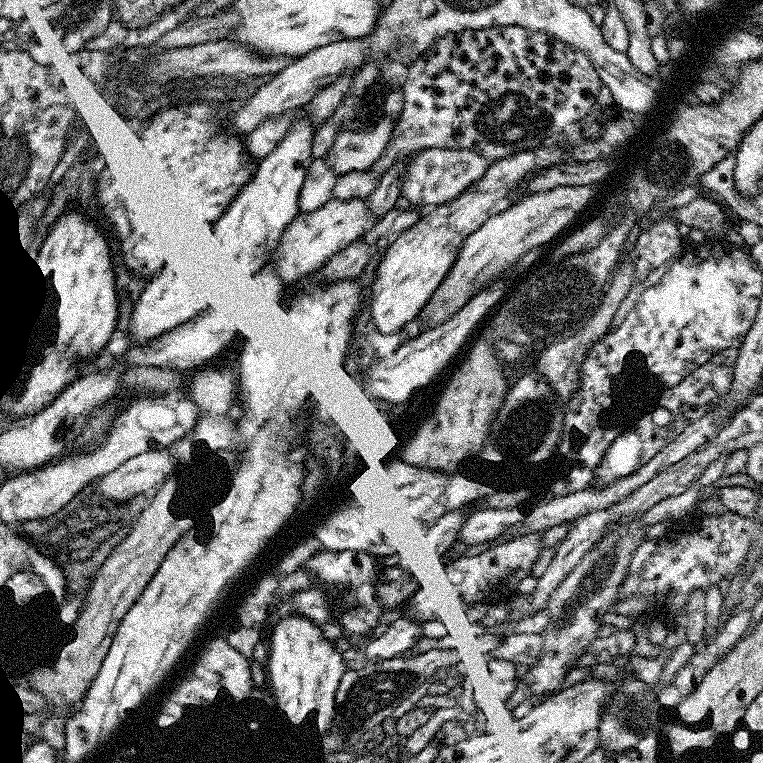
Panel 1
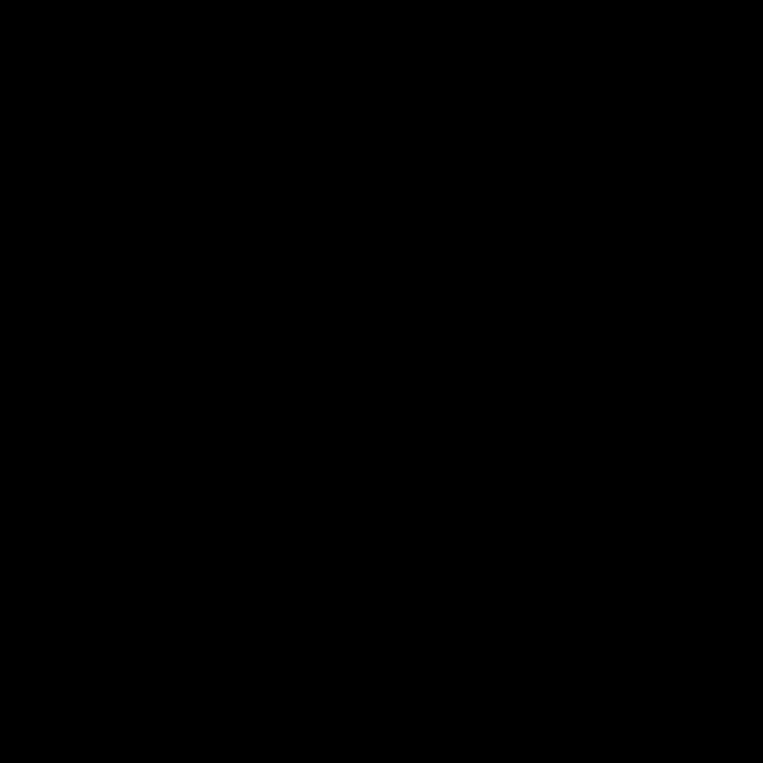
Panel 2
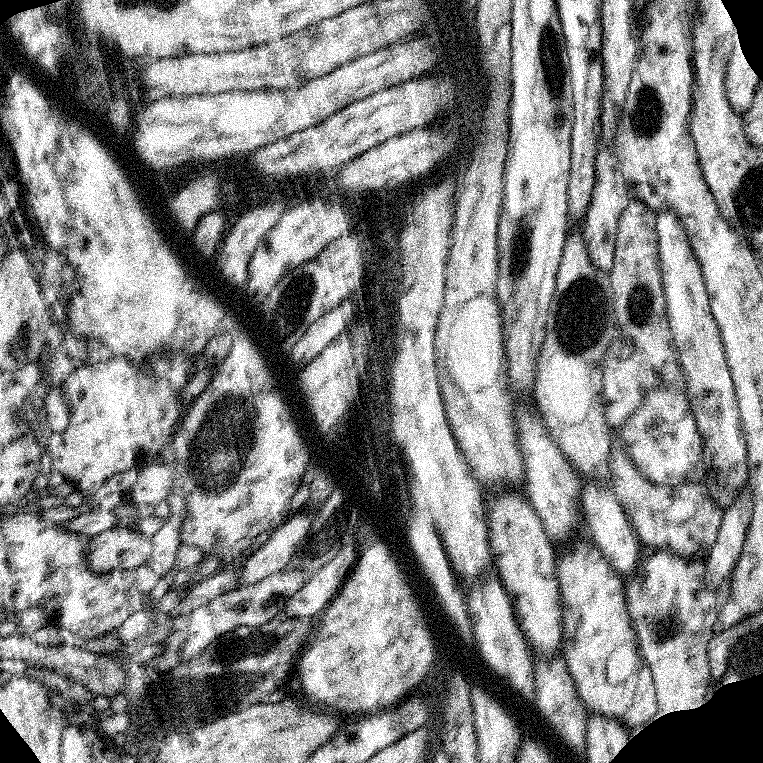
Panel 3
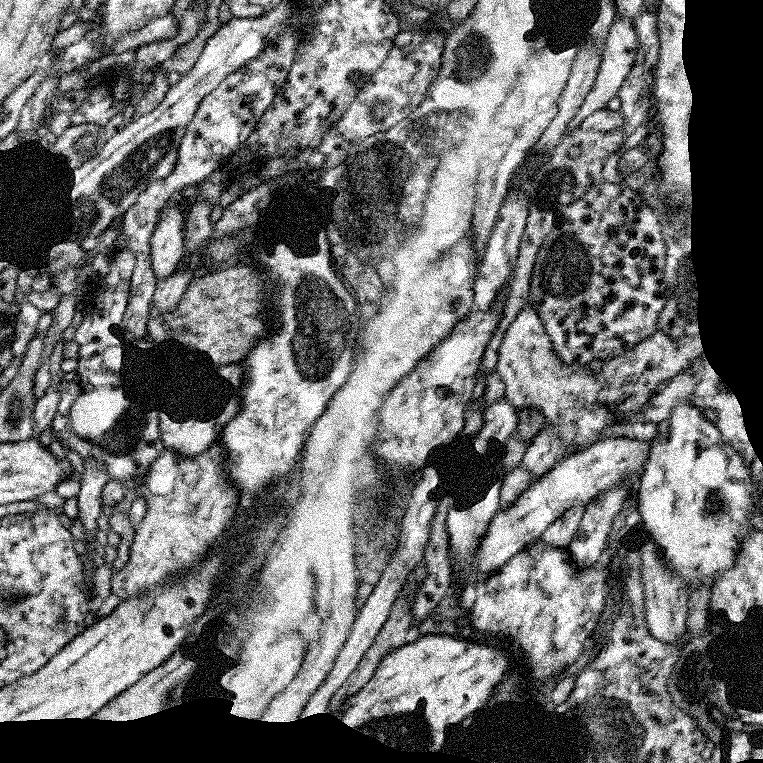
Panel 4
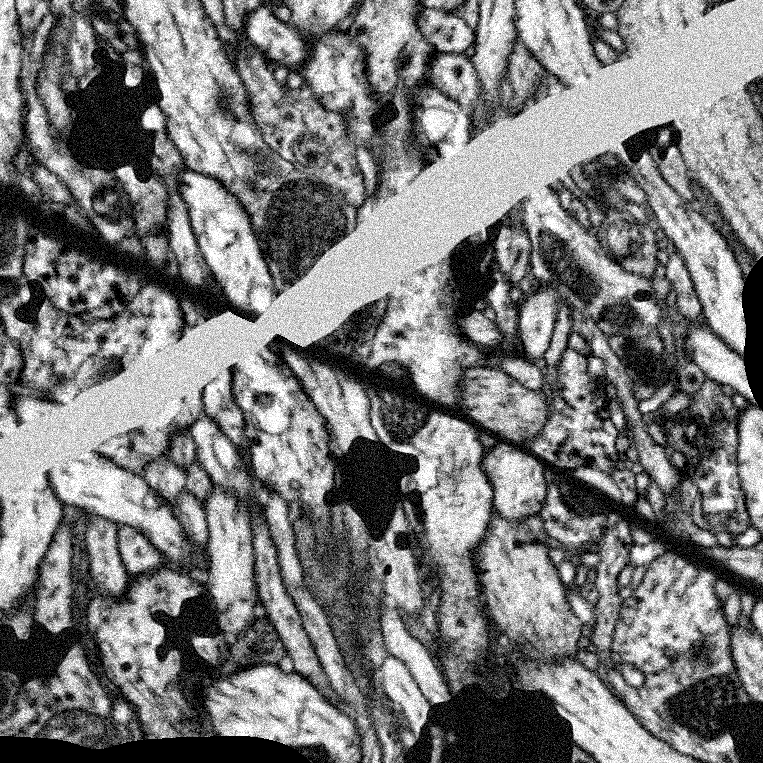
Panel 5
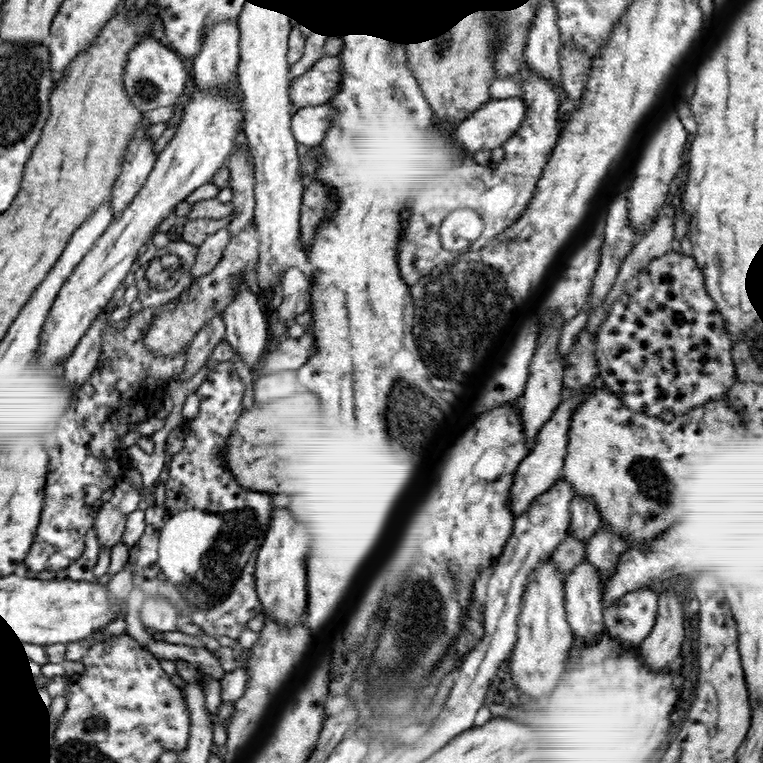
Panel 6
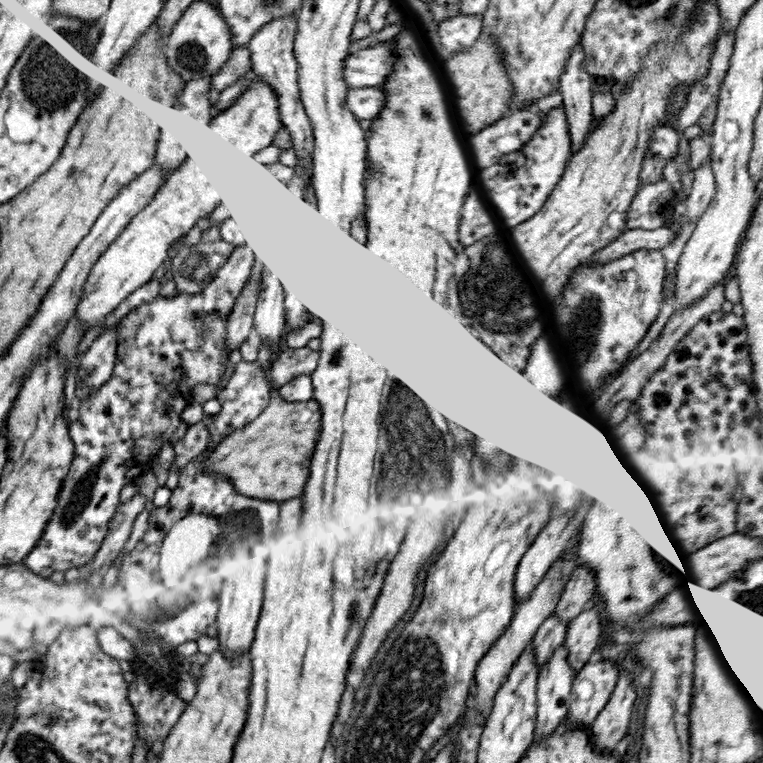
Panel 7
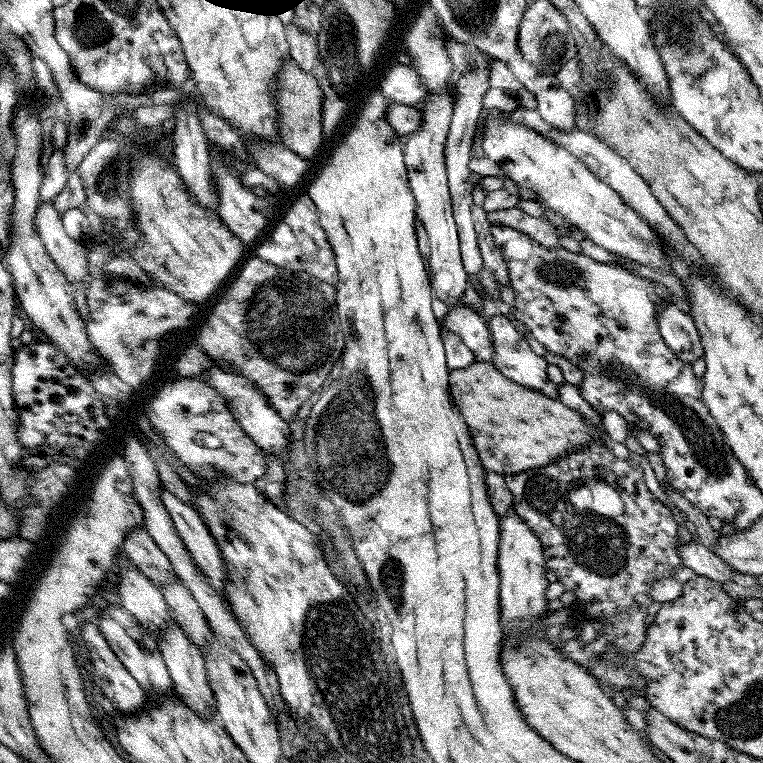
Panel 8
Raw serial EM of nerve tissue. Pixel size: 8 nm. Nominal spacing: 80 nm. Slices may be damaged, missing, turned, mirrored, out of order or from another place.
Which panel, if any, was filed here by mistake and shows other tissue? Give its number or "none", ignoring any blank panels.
3

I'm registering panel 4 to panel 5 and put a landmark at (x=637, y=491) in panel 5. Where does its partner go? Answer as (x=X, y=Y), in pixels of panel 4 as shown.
(x=52, y=396)

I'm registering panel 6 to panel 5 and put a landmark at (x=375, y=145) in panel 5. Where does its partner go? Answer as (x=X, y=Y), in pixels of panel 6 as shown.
(x=391, y=228)

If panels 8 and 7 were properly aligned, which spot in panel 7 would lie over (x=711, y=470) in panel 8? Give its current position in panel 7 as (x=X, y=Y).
(x=73, y=525)

